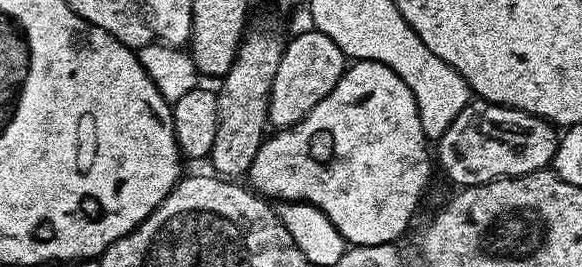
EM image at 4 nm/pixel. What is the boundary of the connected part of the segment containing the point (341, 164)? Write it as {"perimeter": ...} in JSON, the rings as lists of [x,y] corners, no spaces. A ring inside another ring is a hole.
{"perimeter":[[[365,57],[359,59],[359,63],[351,62],[332,93],[308,117],[294,127],[275,130],[269,136],[270,187],[283,191],[287,200],[311,203],[320,209],[347,244],[356,247],[393,244],[405,233],[430,183],[432,151],[426,148],[428,140],[420,125],[420,109],[416,109],[412,89],[388,65]]]}

